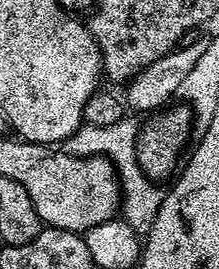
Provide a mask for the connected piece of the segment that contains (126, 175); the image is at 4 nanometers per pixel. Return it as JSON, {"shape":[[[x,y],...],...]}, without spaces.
{"shape":[[[129,120],[116,122],[107,128],[82,124],[70,138],[65,139],[63,149],[66,154],[73,154],[77,158],[108,158],[117,167],[117,177],[121,184],[120,217],[132,230],[147,232],[161,207],[163,190],[160,185],[150,182],[148,176],[139,168],[137,132],[138,127],[132,126]]]}

